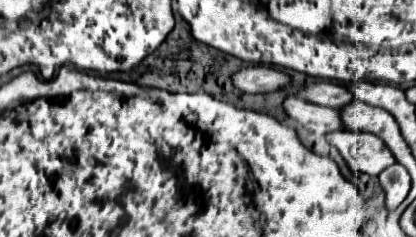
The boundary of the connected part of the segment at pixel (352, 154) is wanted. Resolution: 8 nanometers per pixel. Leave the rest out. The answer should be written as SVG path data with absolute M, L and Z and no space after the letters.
M336 130L326 134L326 140L338 148L338 152L344 156L344 160L352 168L352 172L378 176L384 168L396 162L388 146L378 136L368 132Z

